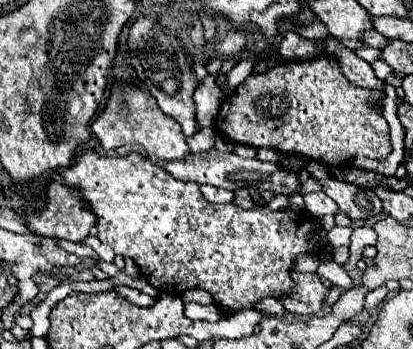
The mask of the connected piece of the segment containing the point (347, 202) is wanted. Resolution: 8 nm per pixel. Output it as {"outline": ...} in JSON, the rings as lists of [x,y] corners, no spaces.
{"outline":[[[309,162],[305,166],[309,174],[321,184],[323,192],[339,206],[343,214],[347,214],[353,222],[357,220],[367,220],[371,216],[381,214],[381,200],[375,196],[371,188],[359,188],[349,182],[339,182],[335,178],[329,178],[327,168],[319,162]]]}

